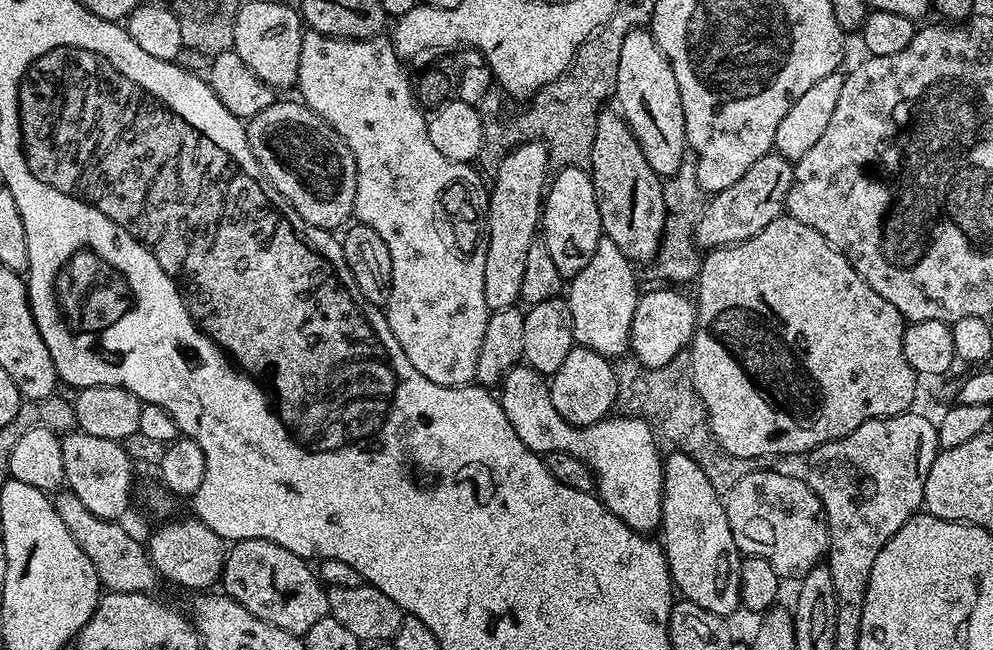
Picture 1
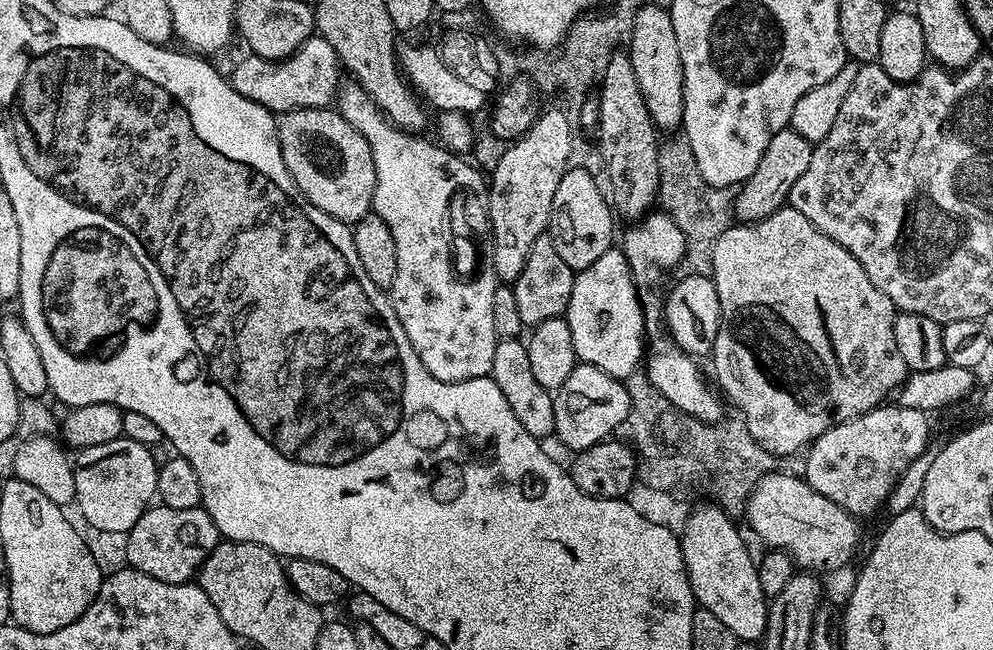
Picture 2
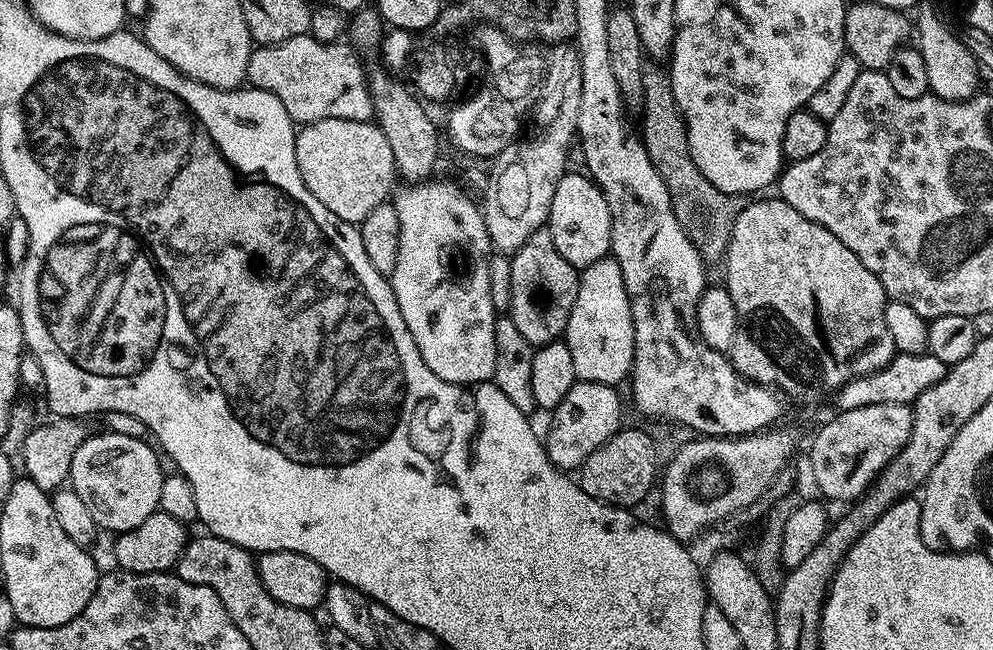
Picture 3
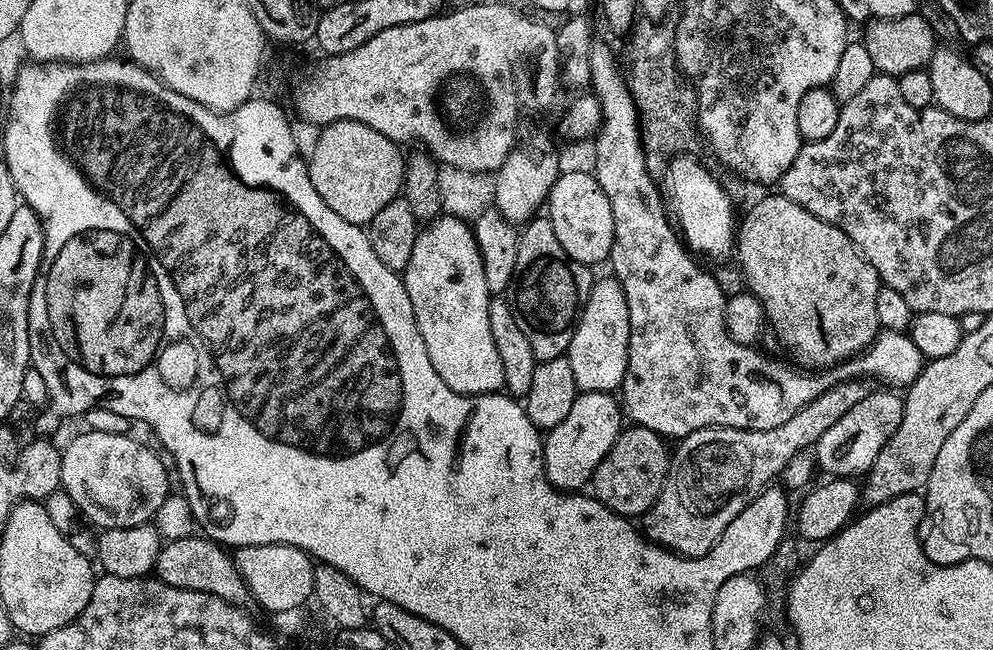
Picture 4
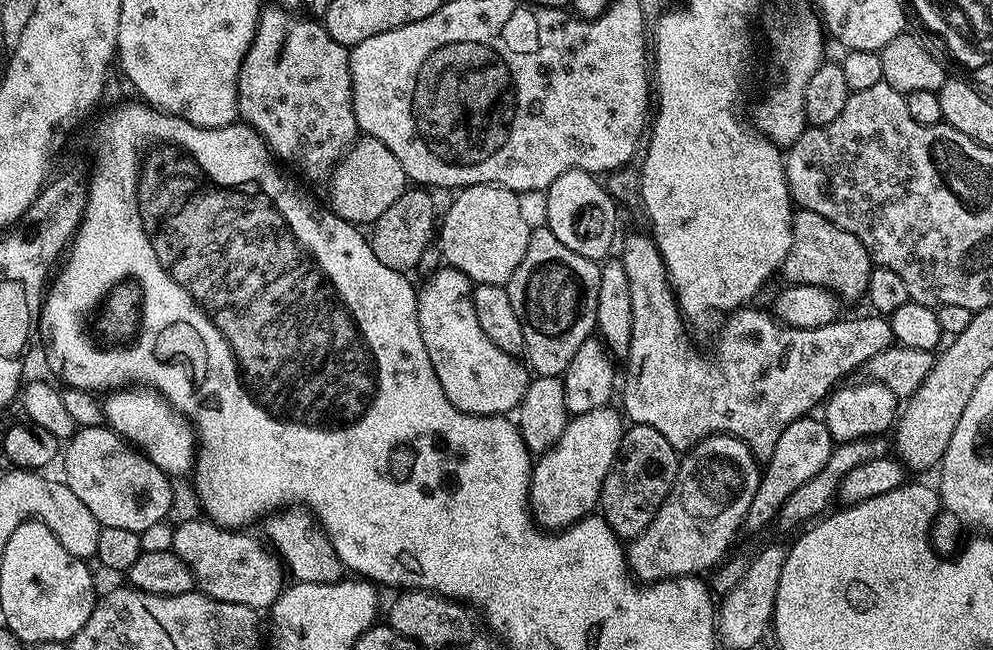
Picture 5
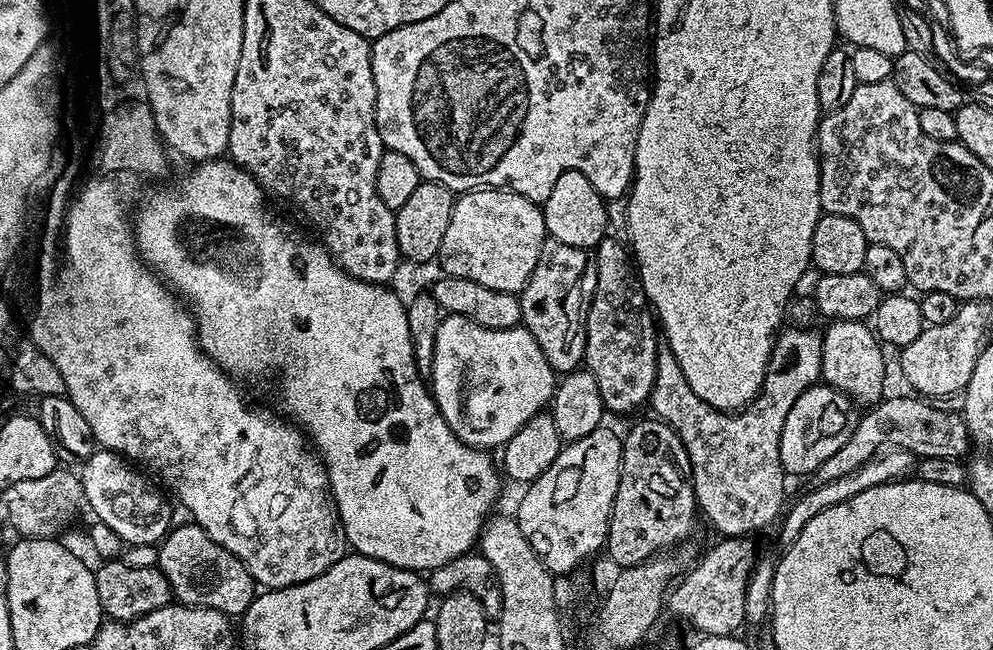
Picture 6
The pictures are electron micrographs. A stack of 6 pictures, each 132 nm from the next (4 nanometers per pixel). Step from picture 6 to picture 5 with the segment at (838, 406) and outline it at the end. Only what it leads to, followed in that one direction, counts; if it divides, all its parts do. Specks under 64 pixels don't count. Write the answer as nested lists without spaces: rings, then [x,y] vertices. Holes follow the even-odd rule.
[[[807,415],[800,420],[790,422],[782,438],[778,438],[778,446],[774,446],[774,454],[766,461],[766,467],[760,477],[760,485],[754,494],[754,502],[750,502],[750,510],[744,519],[744,528],[747,531],[756,532],[767,524],[771,525],[780,513],[786,498],[790,498],[790,494],[794,494],[794,490],[798,490],[802,482],[810,482],[810,478],[814,478],[818,470],[826,466],[834,441],[823,419],[812,419],[811,415]]]

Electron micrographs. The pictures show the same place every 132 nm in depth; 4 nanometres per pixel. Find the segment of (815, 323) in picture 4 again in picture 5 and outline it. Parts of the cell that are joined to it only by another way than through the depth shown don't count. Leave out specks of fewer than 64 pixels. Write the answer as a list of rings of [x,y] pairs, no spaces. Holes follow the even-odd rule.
[[[803,210],[795,213],[792,252],[786,258],[782,269],[783,275],[788,275],[792,284],[817,284],[823,288],[829,288],[830,291],[836,293],[845,301],[856,300],[859,296],[861,299],[868,291],[868,279],[873,267],[866,246],[862,246],[862,242],[858,242],[858,238],[854,238],[854,234],[834,226],[834,222],[822,218],[822,214],[814,214]]]

